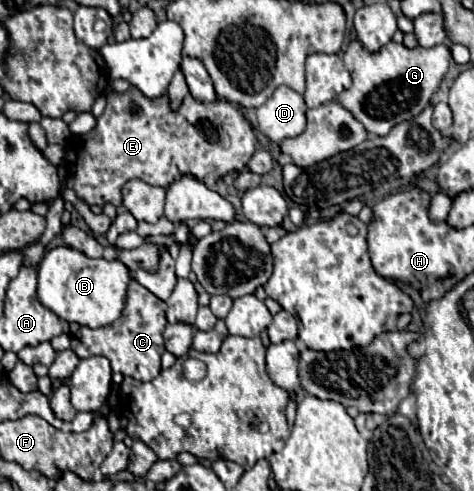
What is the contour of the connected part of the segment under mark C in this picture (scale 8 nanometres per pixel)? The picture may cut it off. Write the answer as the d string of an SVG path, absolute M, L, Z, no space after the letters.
M131 279L121 317L107 327L99 327L99 329L81 327L71 337L71 349L77 353L79 359L103 355L111 361L113 371L129 375L137 381L155 379L155 375L159 375L161 371L161 355L165 351L165 345L163 345L163 329L167 325L165 311L167 311L165 301L151 295L151 291L147 291L143 285Z

